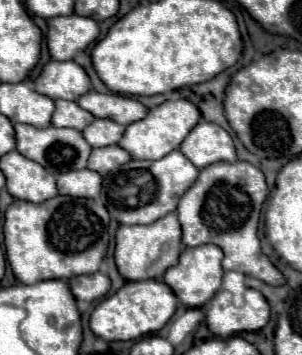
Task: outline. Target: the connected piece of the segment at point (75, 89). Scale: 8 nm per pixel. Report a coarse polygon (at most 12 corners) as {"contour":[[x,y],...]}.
{"contour":[[50,60],[34,90],[52,100],[78,100],[90,78],[74,60]]}

